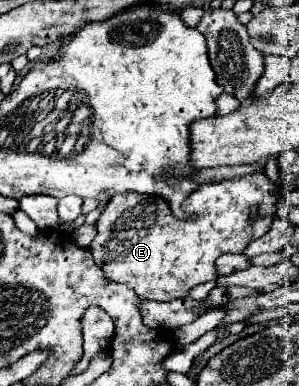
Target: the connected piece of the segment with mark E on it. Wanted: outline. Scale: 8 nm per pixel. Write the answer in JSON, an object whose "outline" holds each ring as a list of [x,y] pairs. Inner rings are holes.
{"outline":[[[262,172],[210,182],[192,194],[192,202],[188,200],[188,208],[198,208],[198,216],[182,222],[172,216],[168,202],[160,196],[118,194],[96,220],[98,234],[90,250],[108,280],[134,288],[142,300],[170,302],[184,298],[198,284],[216,280],[214,262],[218,256],[242,252],[248,242],[260,238],[276,216],[278,198],[280,186],[272,184]],[[250,206],[258,206],[260,220],[250,220]]]}

